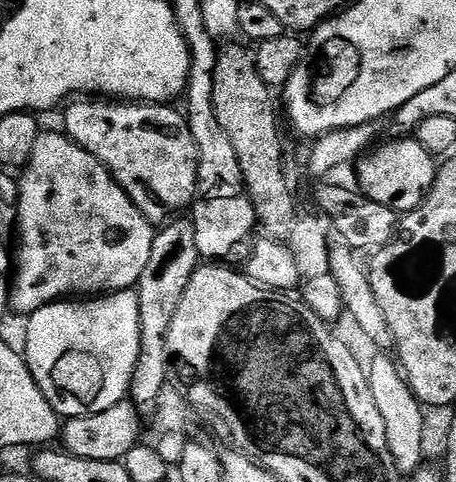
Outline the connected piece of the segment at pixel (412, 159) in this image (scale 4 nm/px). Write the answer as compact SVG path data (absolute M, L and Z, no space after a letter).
M413 136L403 137L406 137L403 141L390 141L379 149L371 148L356 165L357 188L362 196L393 209L399 215L410 213L426 198L438 173L436 158L424 151L424 147L420 147L420 143Z

